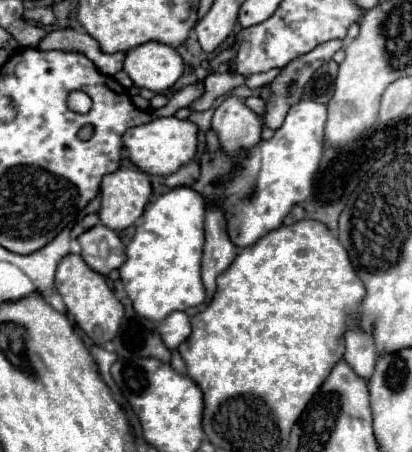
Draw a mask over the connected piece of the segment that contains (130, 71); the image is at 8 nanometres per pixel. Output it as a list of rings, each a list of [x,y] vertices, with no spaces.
[[[148,42],[128,52],[124,60],[124,72],[132,78],[134,86],[162,94],[182,76],[184,62],[172,46]]]

